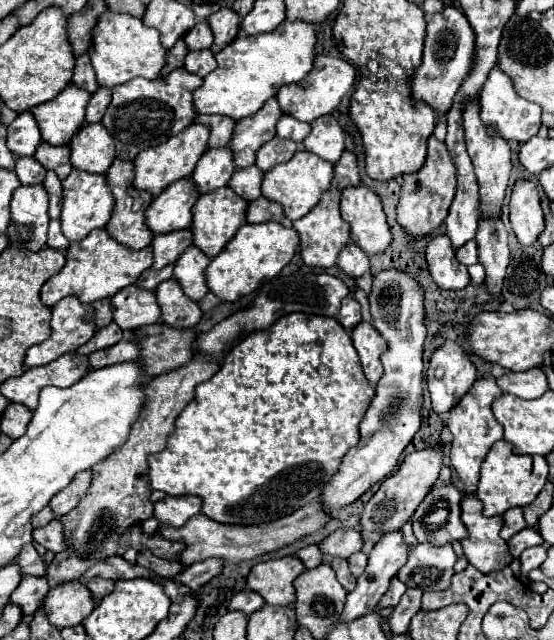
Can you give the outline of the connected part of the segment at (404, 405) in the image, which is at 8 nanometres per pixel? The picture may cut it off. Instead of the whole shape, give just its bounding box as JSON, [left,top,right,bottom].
[320,270,426,514]

